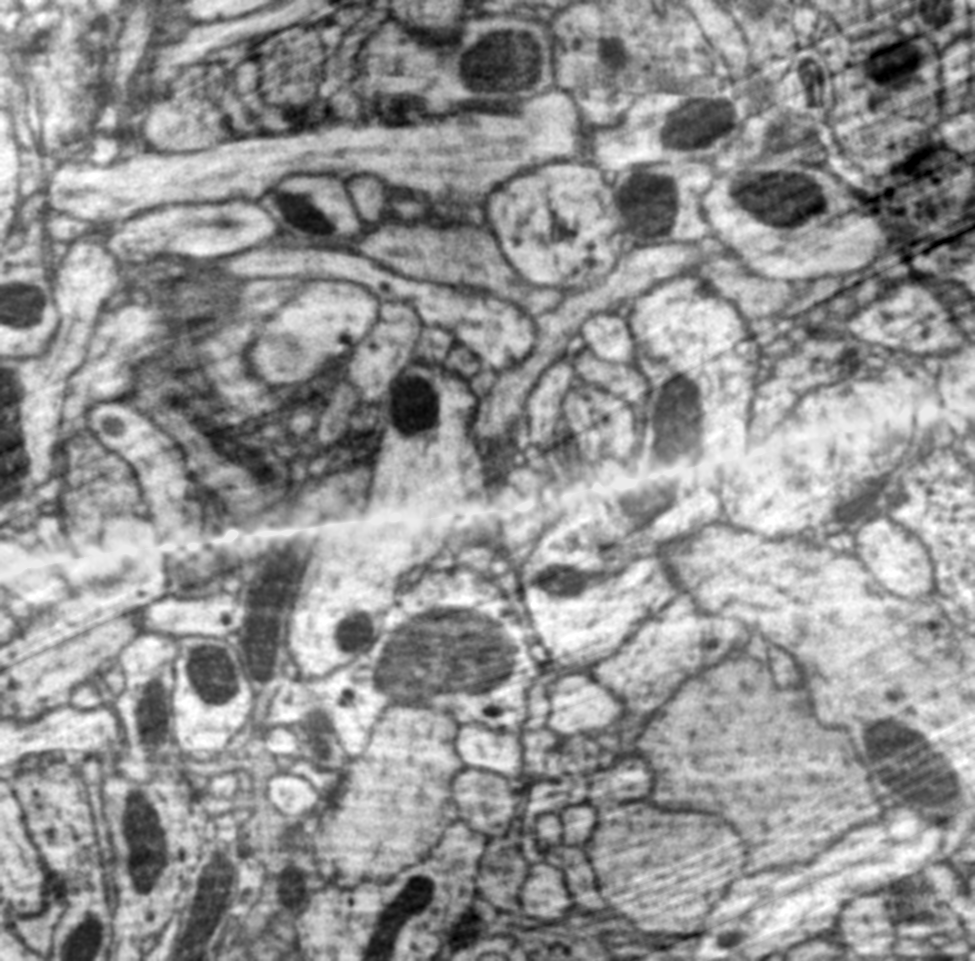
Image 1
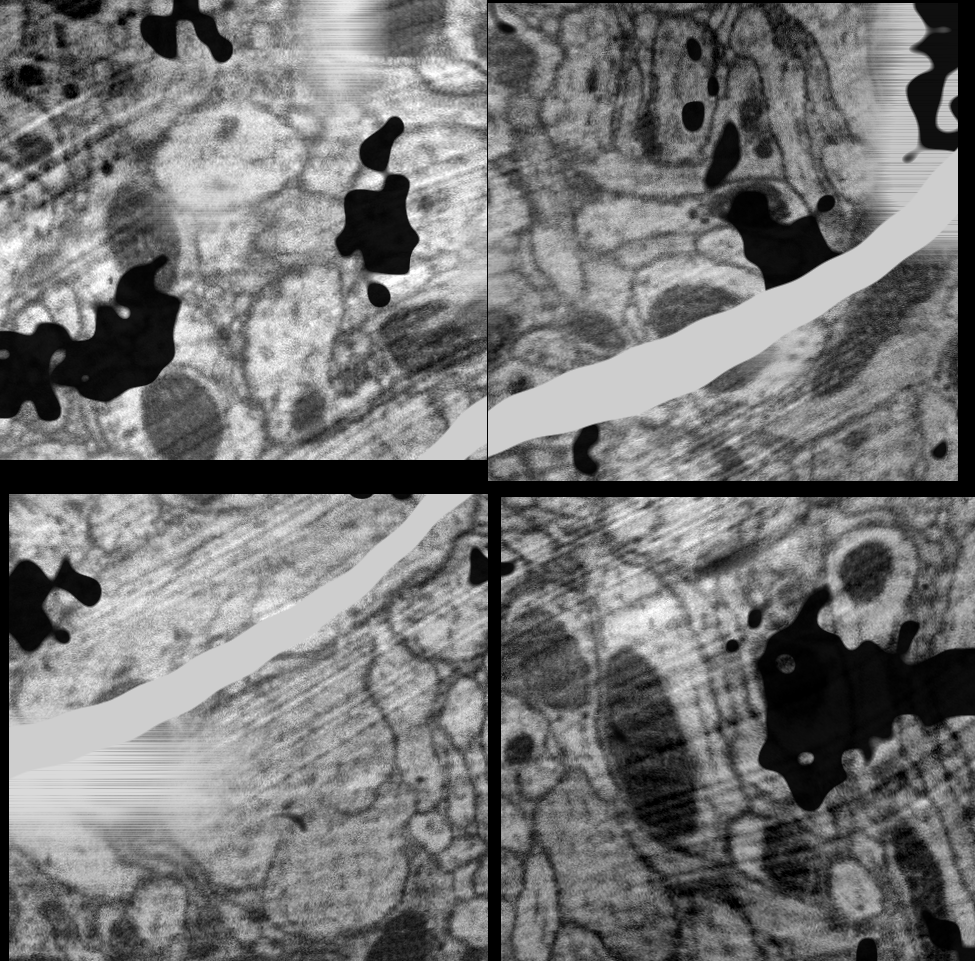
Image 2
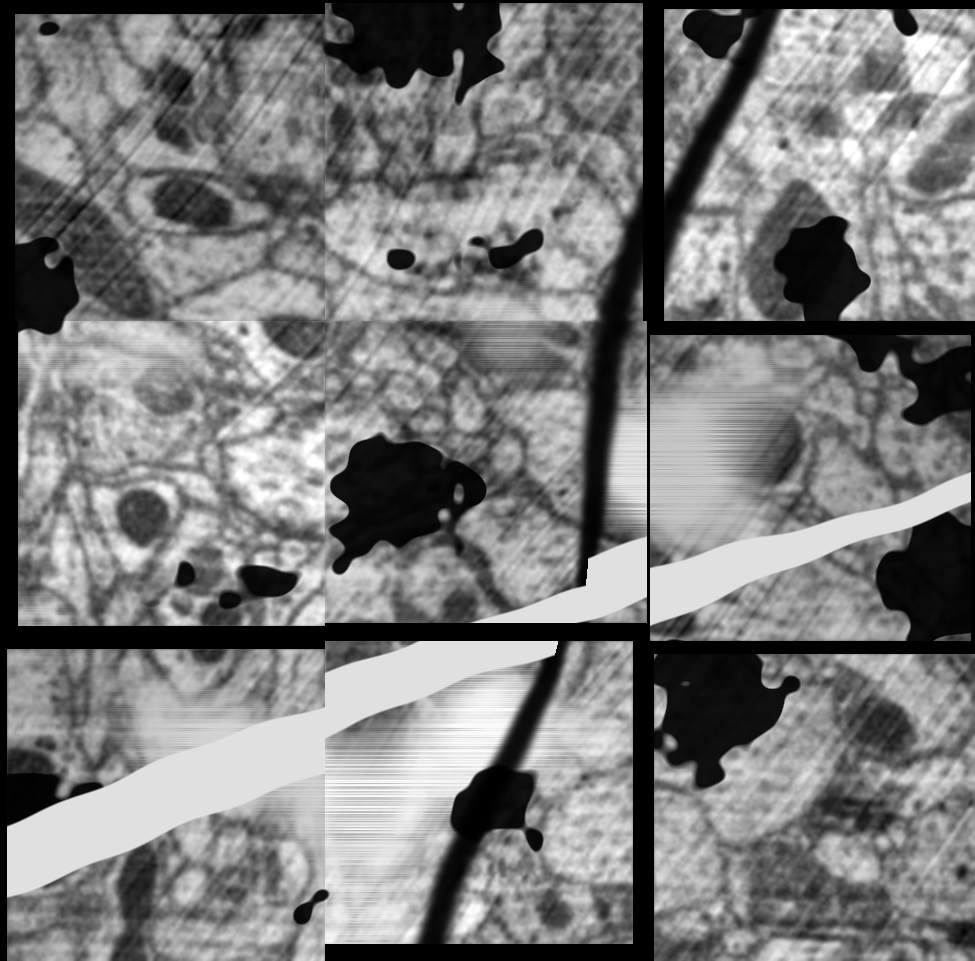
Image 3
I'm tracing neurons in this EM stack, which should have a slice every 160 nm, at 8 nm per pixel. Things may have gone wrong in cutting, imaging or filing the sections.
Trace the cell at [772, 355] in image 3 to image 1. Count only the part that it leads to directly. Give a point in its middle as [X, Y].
[914, 321]

